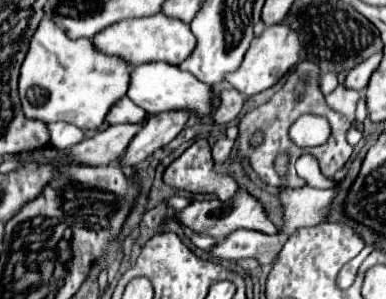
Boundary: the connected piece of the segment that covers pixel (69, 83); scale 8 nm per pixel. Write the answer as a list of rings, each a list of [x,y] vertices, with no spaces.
[[[43,20],[31,38],[21,66],[19,96],[27,118],[43,122],[69,122],[83,130],[97,130],[111,106],[127,94],[131,64],[121,56],[99,52],[89,38],[69,38],[53,20]]]

